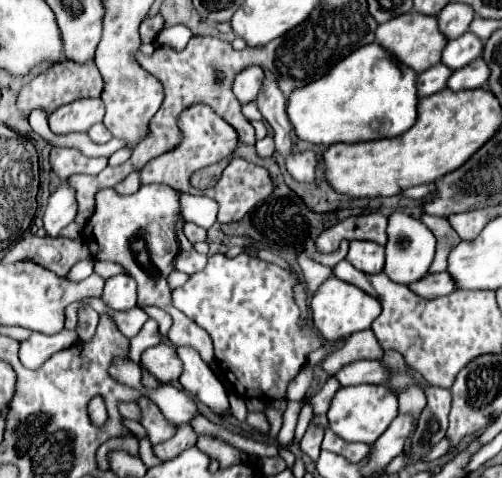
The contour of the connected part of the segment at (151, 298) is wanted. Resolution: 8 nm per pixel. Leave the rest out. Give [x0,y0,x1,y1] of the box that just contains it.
[83,184,213,367]

